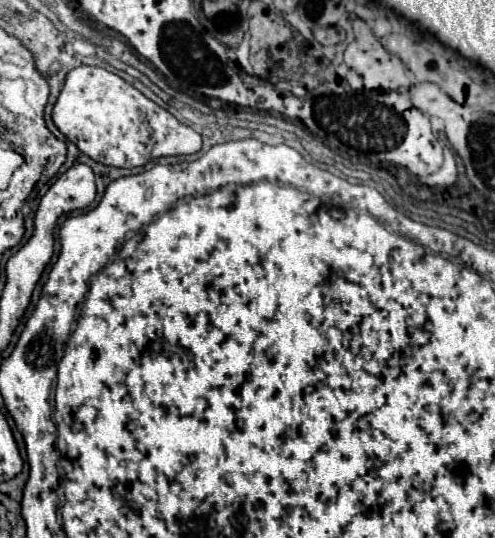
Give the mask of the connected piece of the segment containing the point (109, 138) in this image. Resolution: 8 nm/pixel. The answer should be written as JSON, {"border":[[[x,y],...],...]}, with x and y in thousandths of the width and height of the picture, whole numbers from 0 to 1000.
{"border":[[[160,123],[135,138],[103,219],[168,286],[212,309],[277,312],[313,294],[378,290],[406,279],[406,249],[200,123]]]}

